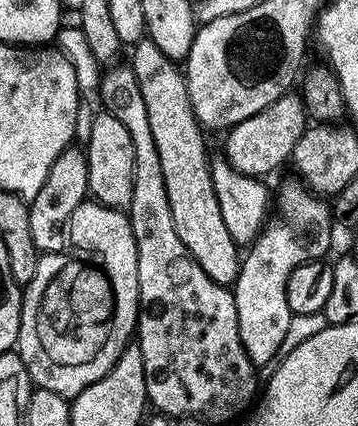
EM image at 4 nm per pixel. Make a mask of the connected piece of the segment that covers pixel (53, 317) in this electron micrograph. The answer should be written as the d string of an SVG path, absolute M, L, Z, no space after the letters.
M86 199L77 210L73 210L71 222L67 229L64 248L60 252L49 252L40 255L37 262L37 274L23 288L23 305L21 306L21 322L19 323L19 338L17 341L17 351L19 357L25 362L25 366L31 375L31 382L35 388L53 390L53 394L61 394L68 398L73 398L81 394L93 382L105 378L109 370L121 358L121 354L132 343L139 327L139 287L137 286L137 242L133 236L133 226L130 215L126 211L110 208L104 204L99 204L96 200Z

